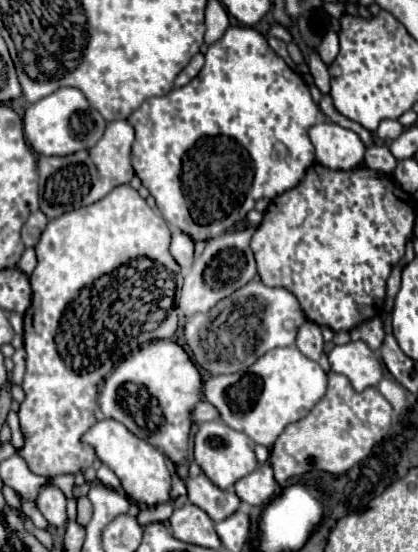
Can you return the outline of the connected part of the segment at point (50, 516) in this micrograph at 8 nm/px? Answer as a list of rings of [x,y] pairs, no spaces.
[[[45,486],[41,492],[39,492],[39,498],[37,498],[37,508],[41,510],[41,514],[45,516],[45,520],[53,526],[65,526],[67,522],[67,514],[65,514],[65,504],[67,504],[67,498],[65,494],[57,488],[57,486]]]

